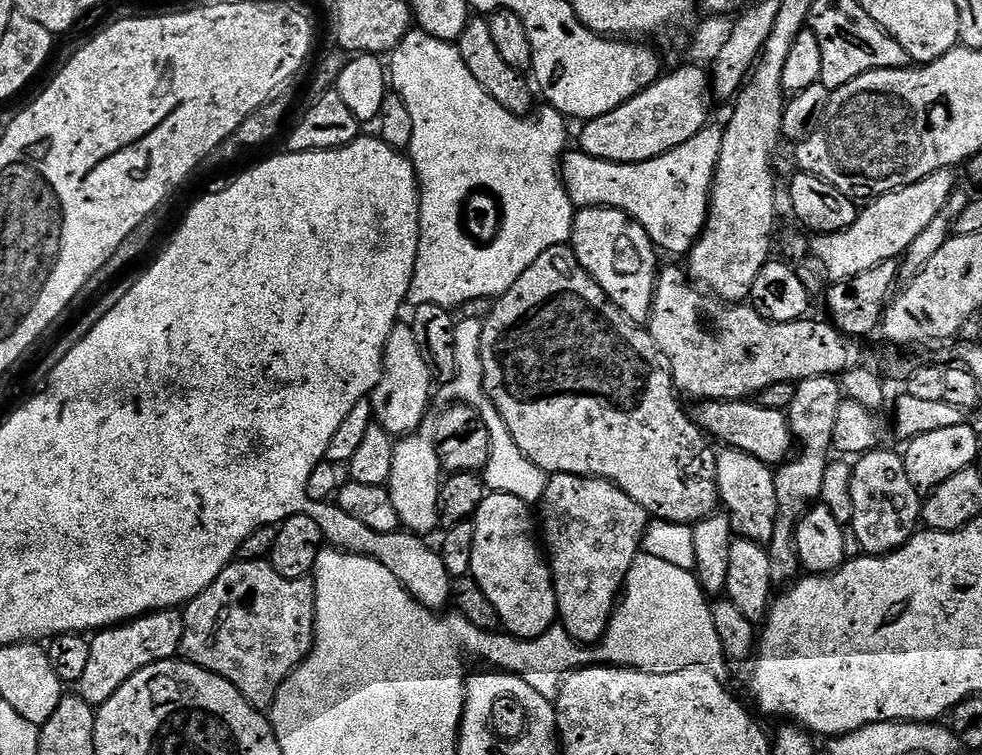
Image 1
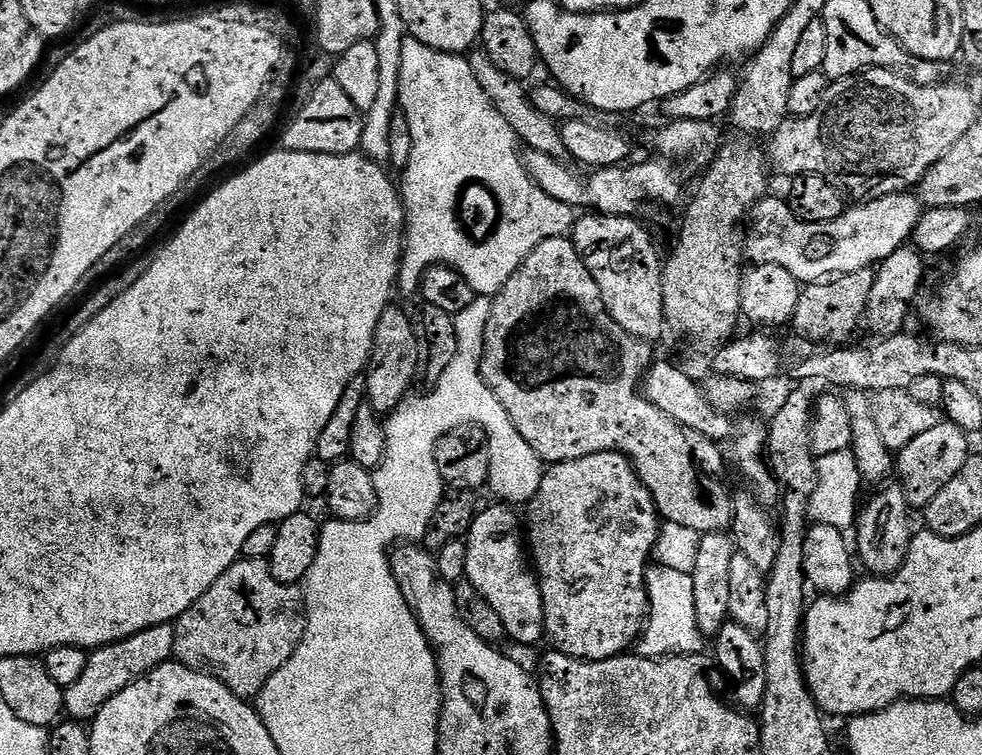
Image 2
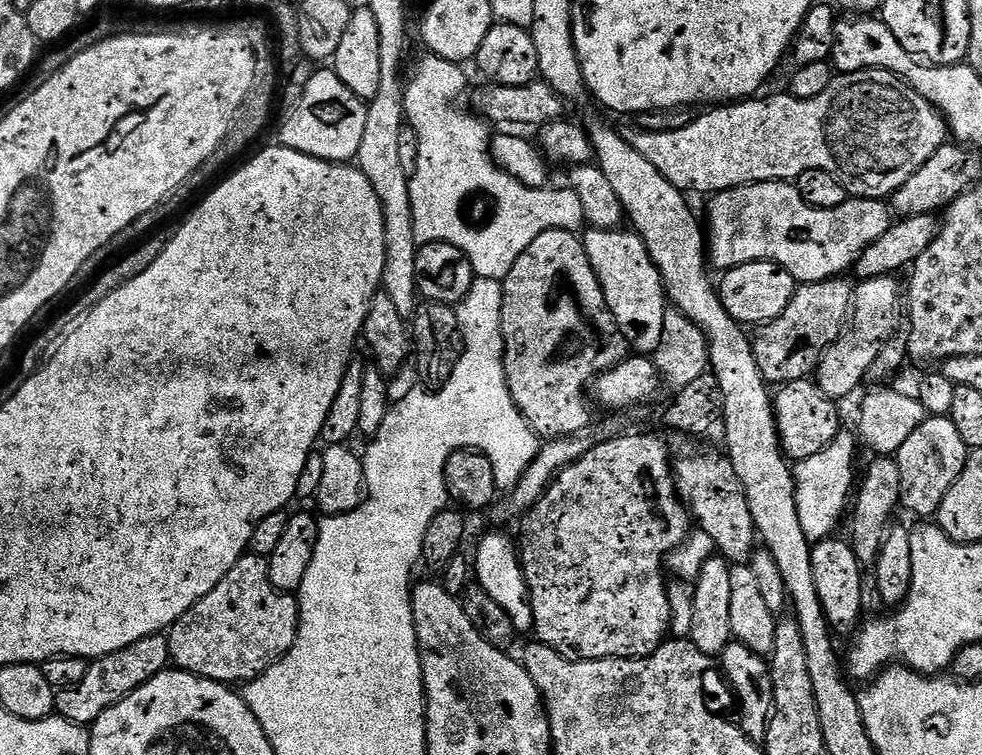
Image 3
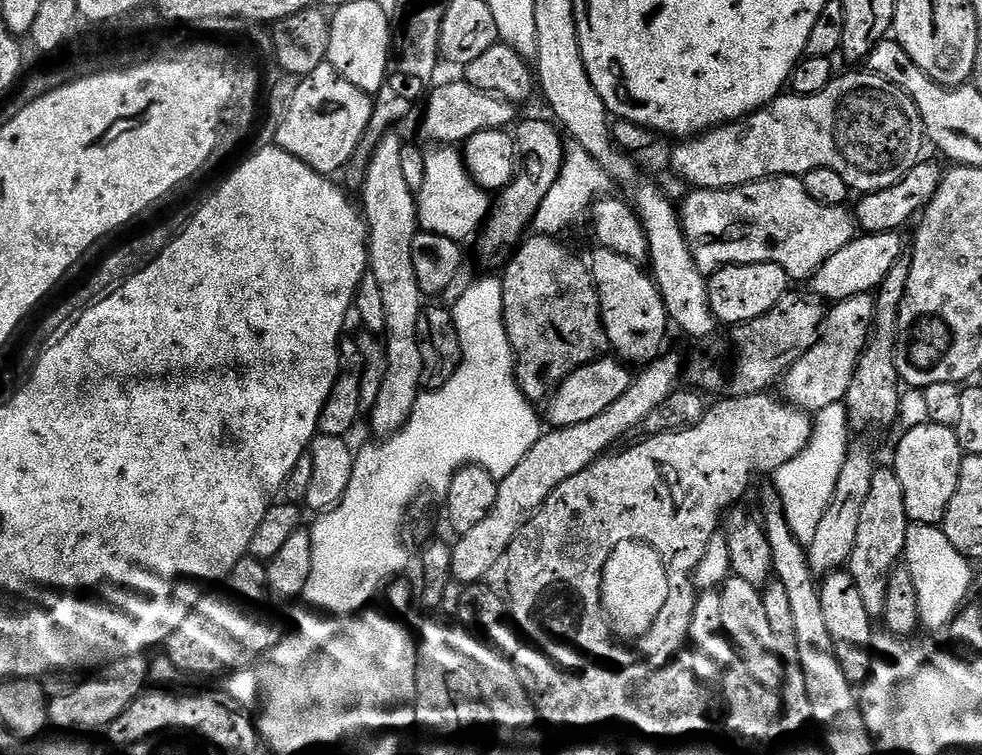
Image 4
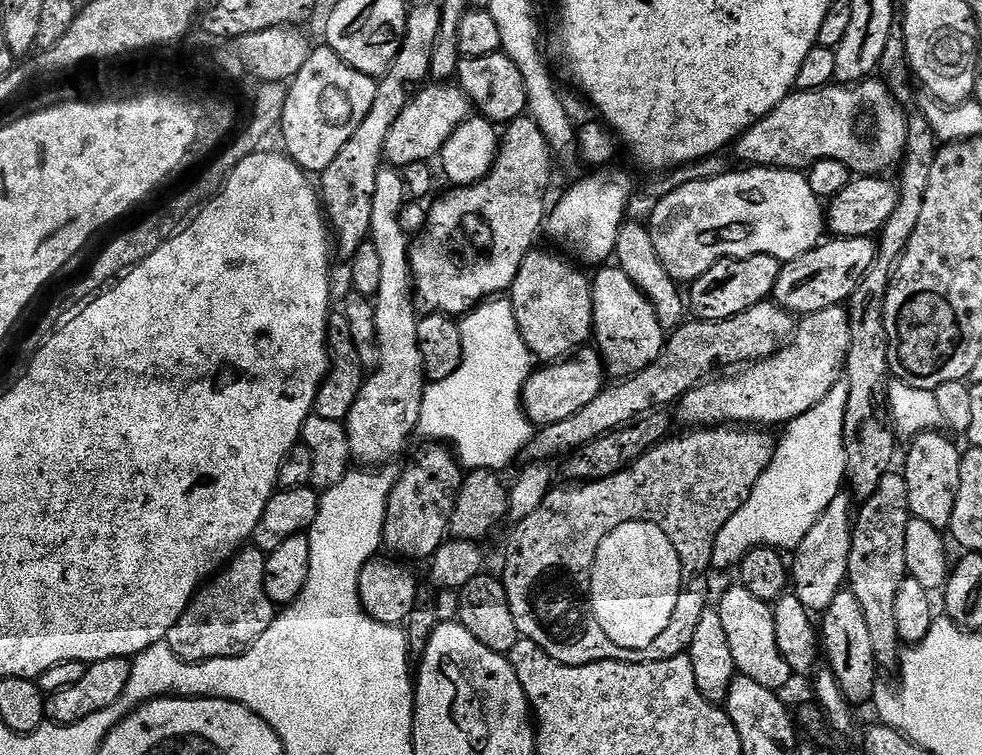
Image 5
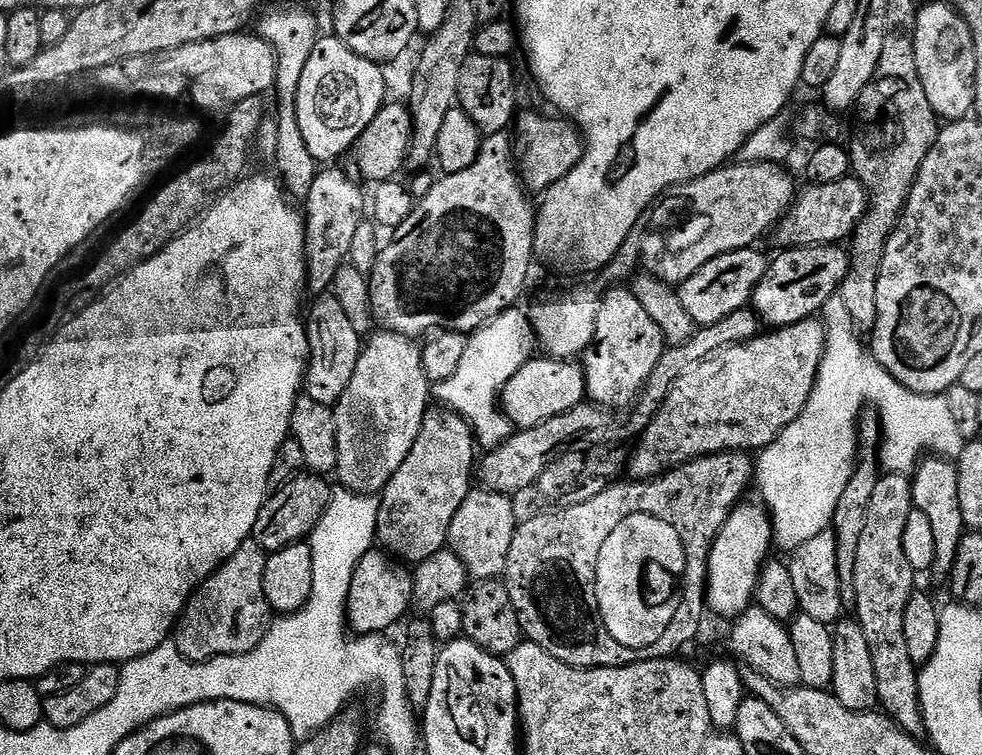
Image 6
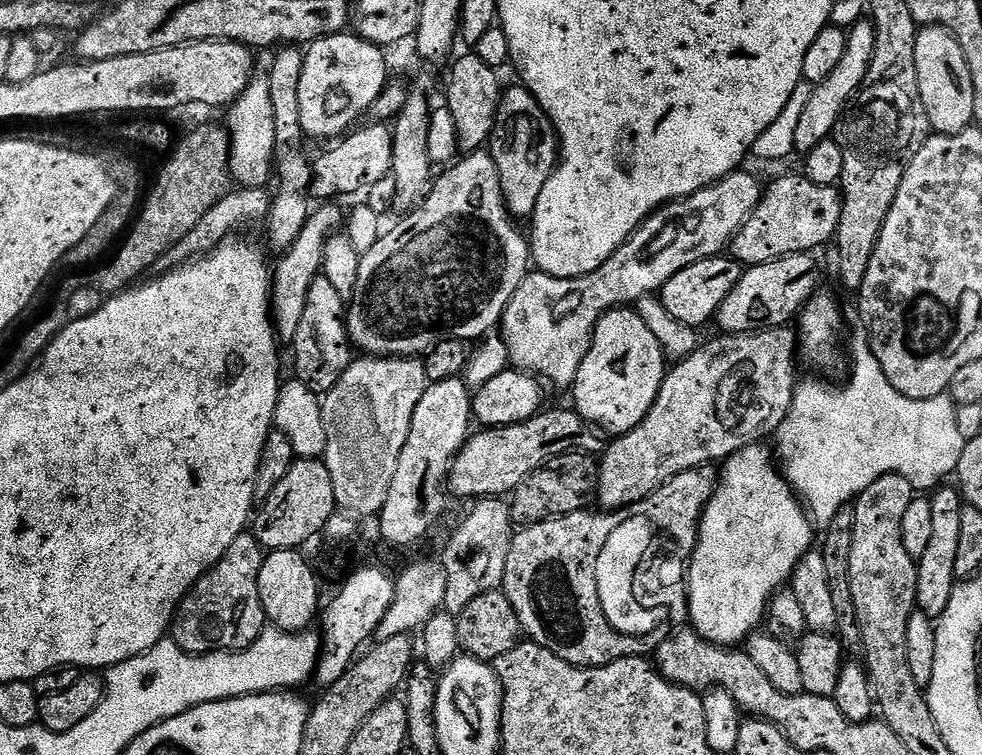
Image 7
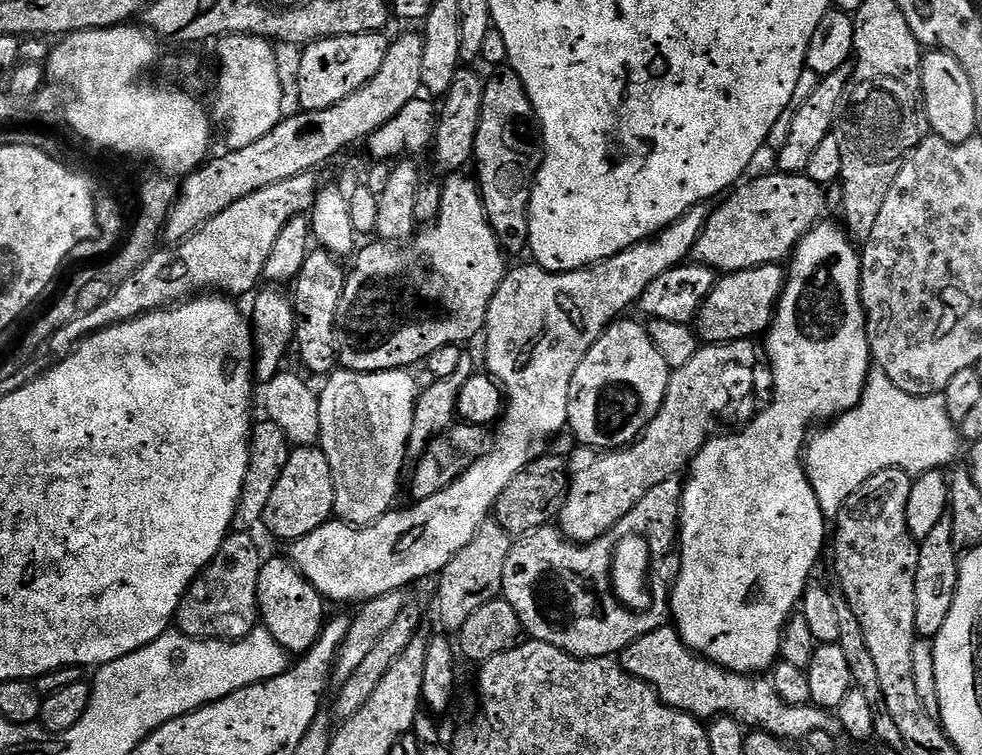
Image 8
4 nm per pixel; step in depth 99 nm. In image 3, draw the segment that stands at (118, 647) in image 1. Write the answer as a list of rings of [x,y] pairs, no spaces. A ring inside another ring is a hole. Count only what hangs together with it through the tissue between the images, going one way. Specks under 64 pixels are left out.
[[[164,634],[138,638],[130,646],[122,650],[114,650],[114,654],[100,656],[89,663],[86,675],[82,677],[82,682],[73,688],[61,688],[56,693],[56,712],[63,716],[65,720],[91,726],[110,706],[122,702],[138,686],[150,682],[159,672],[165,671],[170,664],[170,646],[168,637]]]

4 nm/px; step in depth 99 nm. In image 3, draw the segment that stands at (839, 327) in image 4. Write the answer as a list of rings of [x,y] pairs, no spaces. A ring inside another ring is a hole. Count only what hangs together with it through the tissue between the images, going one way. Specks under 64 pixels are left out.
[[[879,276],[869,280],[860,280],[855,285],[852,294],[852,311],[846,327],[840,333],[840,337],[825,350],[820,357],[820,363],[816,365],[814,373],[815,383],[819,384],[820,389],[825,392],[831,400],[843,401],[843,396],[848,396],[860,383],[865,383],[870,366],[874,366],[874,358],[888,345],[889,340],[897,335],[896,315],[902,312],[902,284],[896,276]]]

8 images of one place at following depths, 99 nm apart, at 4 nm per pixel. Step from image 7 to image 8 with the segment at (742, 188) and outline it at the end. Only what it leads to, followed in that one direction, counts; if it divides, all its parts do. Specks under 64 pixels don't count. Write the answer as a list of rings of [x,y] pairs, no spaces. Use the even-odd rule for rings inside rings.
[[[703,207],[691,208],[680,220],[675,220],[669,228],[663,228],[660,232],[656,232],[647,240],[638,242],[634,246],[630,246],[626,250],[622,250],[618,254],[614,254],[610,258],[606,258],[602,262],[592,264],[588,268],[581,268],[578,272],[548,272],[541,268],[535,262],[527,262],[521,268],[505,271],[504,281],[498,286],[498,290],[494,294],[494,298],[488,307],[486,314],[486,322],[484,323],[484,331],[482,333],[482,341],[484,340],[484,360],[488,363],[486,368],[487,375],[495,378],[502,385],[502,391],[506,397],[506,407],[502,412],[502,419],[499,421],[498,427],[494,432],[494,443],[484,453],[481,460],[476,460],[467,468],[450,486],[446,486],[438,494],[434,494],[425,500],[417,500],[411,506],[413,508],[404,508],[387,512],[382,518],[378,518],[374,524],[366,524],[363,526],[353,526],[344,523],[339,518],[333,518],[328,523],[318,526],[318,530],[314,530],[310,534],[306,534],[306,538],[298,538],[291,541],[289,552],[286,552],[287,559],[291,560],[292,565],[299,570],[307,580],[314,586],[314,590],[318,590],[325,601],[332,602],[337,600],[340,604],[352,604],[363,602],[365,600],[373,600],[382,594],[390,594],[407,589],[407,584],[412,584],[415,580],[424,580],[427,576],[432,578],[439,577],[444,568],[454,558],[454,554],[458,554],[458,550],[462,550],[462,546],[467,546],[470,543],[470,538],[474,538],[474,534],[478,534],[478,530],[482,525],[489,523],[490,517],[493,515],[496,507],[496,500],[502,494],[502,490],[506,490],[506,486],[510,486],[510,482],[516,477],[520,471],[526,467],[531,460],[536,459],[545,451],[544,443],[553,436],[559,437],[561,433],[568,428],[568,403],[570,402],[570,382],[574,378],[574,370],[578,370],[578,366],[582,362],[582,358],[586,358],[586,354],[590,350],[590,346],[594,346],[594,342],[598,342],[598,338],[603,334],[605,328],[613,323],[617,318],[623,317],[624,312],[628,307],[635,305],[639,301],[640,295],[646,290],[646,286],[650,286],[650,282],[654,282],[654,278],[662,278],[662,274],[666,274],[666,270],[676,268],[678,265],[685,263],[692,255],[692,248],[696,245],[696,239],[700,236],[700,232],[704,228],[706,212]]]

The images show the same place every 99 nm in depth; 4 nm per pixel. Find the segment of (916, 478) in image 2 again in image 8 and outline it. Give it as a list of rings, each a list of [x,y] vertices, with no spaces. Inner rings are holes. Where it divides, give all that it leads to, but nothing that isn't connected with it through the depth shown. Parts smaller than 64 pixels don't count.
[[[944,519],[934,526],[934,531],[919,541],[918,578],[914,578],[914,626],[920,638],[934,638],[942,630],[950,606],[954,606],[954,594],[958,590],[961,557],[954,546],[954,530],[951,519]]]

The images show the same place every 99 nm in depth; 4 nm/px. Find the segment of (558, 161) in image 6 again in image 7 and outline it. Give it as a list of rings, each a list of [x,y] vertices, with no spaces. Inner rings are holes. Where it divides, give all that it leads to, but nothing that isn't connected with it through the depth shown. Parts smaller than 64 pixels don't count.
[[[517,86],[503,89],[490,141],[490,155],[498,166],[504,205],[508,207],[508,213],[517,221],[527,221],[534,214],[542,186],[550,182],[550,174],[560,158],[556,127],[527,88]]]

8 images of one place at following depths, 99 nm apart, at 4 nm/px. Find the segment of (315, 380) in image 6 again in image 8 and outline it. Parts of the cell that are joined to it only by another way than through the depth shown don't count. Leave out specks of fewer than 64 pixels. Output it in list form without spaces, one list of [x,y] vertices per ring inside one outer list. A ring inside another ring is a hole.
[[[309,251],[302,270],[294,281],[294,303],[296,305],[296,338],[295,347],[300,348],[300,360],[319,378],[327,377],[337,371],[336,359],[336,315],[338,302],[344,293],[346,268],[341,261],[328,251]]]

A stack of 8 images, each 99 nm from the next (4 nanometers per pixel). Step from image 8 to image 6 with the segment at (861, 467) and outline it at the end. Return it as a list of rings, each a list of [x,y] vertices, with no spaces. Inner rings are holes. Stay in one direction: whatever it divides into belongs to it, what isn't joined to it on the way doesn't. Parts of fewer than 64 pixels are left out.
[[[840,295],[831,296],[818,316],[824,325],[828,341],[824,347],[818,378],[814,382],[814,390],[802,414],[798,414],[798,418],[794,418],[794,422],[790,422],[790,426],[786,426],[786,430],[782,430],[782,434],[778,434],[774,442],[759,449],[754,460],[754,484],[755,487],[760,487],[759,499],[772,521],[772,539],[777,549],[795,550],[802,546],[802,542],[810,542],[810,538],[831,529],[834,510],[838,510],[838,498],[842,498],[842,490],[846,490],[846,482],[850,482],[850,474],[856,467],[858,421],[866,406],[875,409],[880,417],[882,439],[878,459],[889,473],[915,473],[925,454],[931,454],[936,458],[959,457],[966,443],[962,434],[958,434],[958,425],[950,415],[950,406],[946,406],[944,395],[918,394],[902,386],[902,382],[895,380],[876,361],[876,357],[866,347],[865,341],[864,344],[860,341],[861,333],[854,320],[850,318],[846,302],[842,302]]]

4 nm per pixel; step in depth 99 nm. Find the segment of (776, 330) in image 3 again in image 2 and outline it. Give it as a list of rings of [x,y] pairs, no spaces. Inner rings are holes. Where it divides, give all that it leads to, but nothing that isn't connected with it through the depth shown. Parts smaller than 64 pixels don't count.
[[[871,267],[854,270],[854,274],[849,276],[837,276],[807,285],[798,298],[798,310],[794,310],[792,315],[791,331],[796,331],[804,340],[813,340],[816,346],[840,346],[851,341],[856,327],[861,327],[875,277],[876,268]]]

